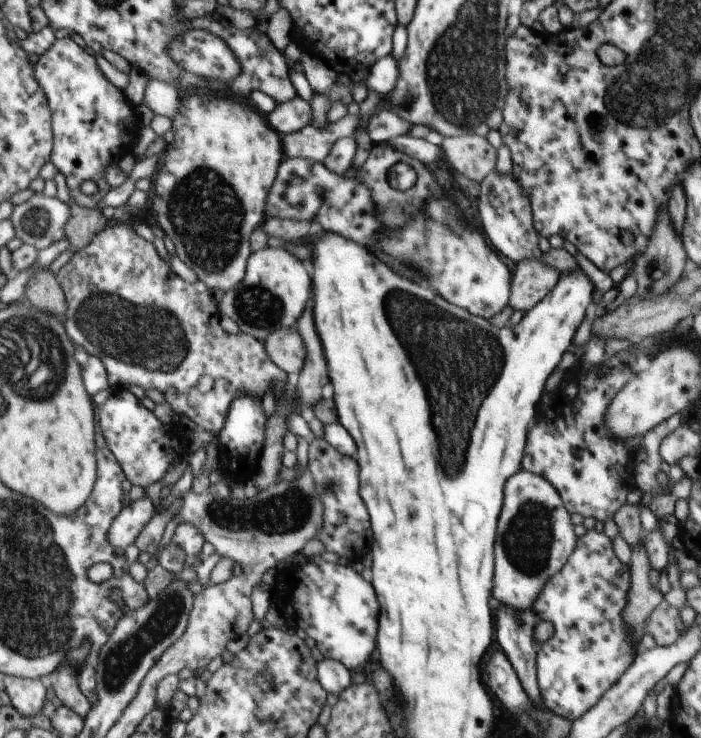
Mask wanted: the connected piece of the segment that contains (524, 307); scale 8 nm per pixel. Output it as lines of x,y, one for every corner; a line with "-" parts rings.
533,259
519,261
514,265
509,306
521,312
533,309
555,288
557,273
543,262

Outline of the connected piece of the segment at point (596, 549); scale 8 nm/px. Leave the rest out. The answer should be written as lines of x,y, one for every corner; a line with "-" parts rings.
591,529
577,537
568,564
549,578
538,595
531,611
553,625
553,636
536,651
536,680
545,710
576,720
629,669
639,650
620,615
629,577
627,565
615,558
607,536

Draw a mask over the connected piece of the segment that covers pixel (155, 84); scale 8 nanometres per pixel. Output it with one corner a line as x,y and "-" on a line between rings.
149,79
145,84
142,103
149,106
155,115
174,119
180,106
177,86
157,79

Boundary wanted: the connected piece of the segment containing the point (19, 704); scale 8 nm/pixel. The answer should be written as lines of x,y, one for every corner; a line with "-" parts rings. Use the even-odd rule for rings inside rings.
4,676
4,685
13,707
25,717
41,714
41,709
46,704
49,690
39,679

